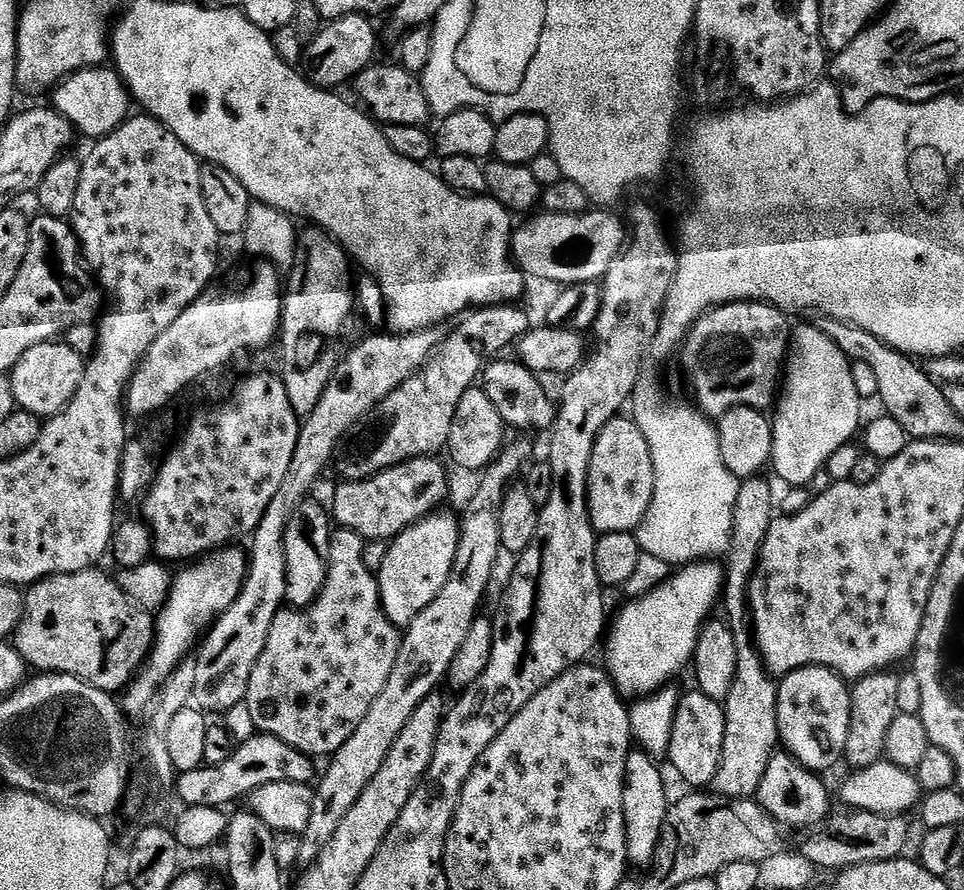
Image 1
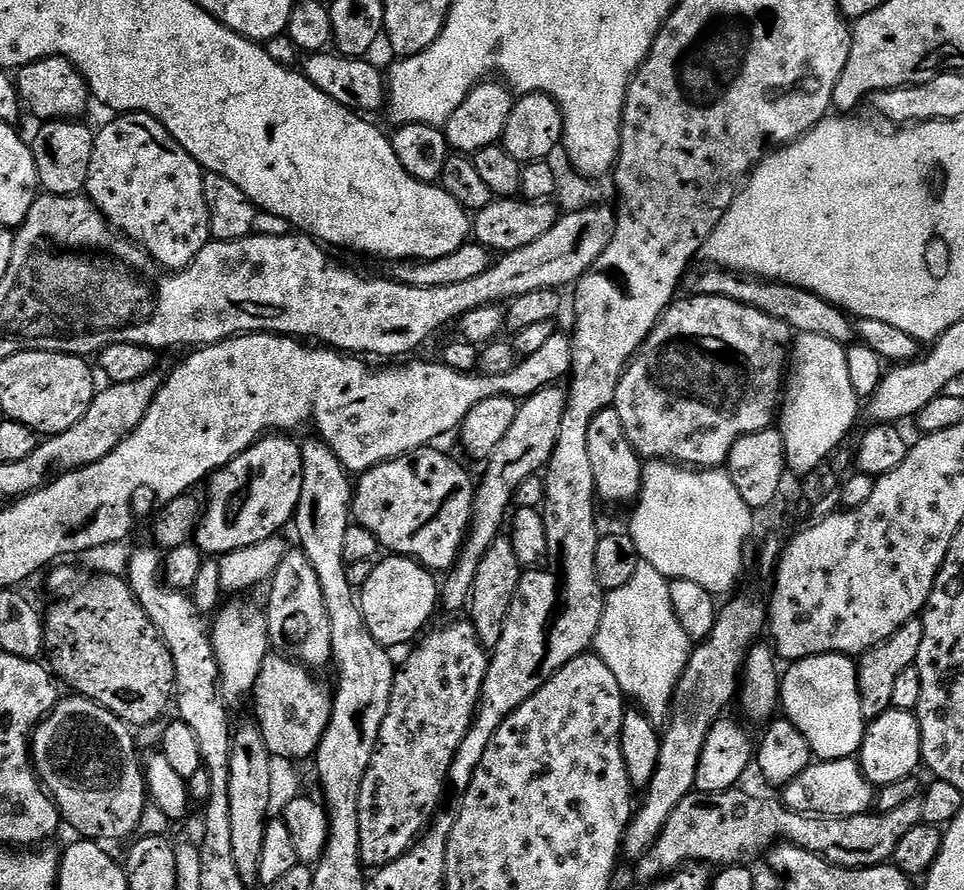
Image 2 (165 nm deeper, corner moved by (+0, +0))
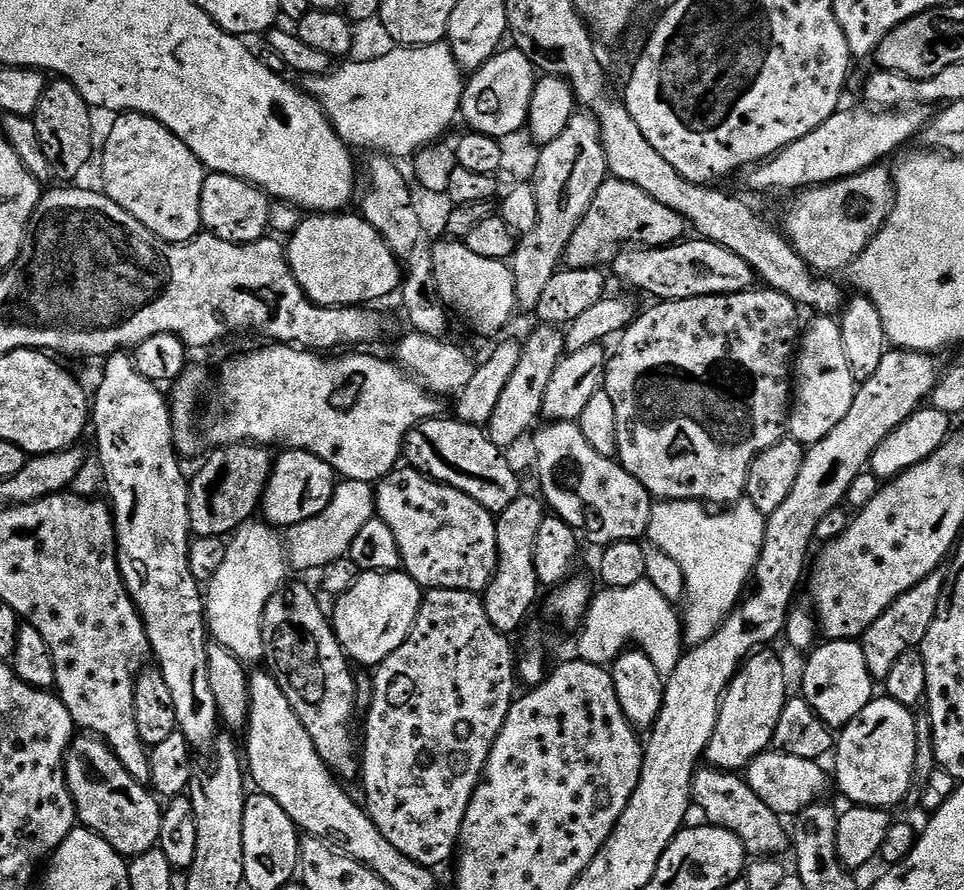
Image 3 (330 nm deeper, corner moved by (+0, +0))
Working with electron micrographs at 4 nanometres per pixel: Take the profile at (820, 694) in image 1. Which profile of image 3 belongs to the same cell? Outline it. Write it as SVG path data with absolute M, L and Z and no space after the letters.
M830 640L813 647L808 658L799 691L824 724L833 730L843 730L874 699L874 681L870 670L866 670L866 654L862 654L862 646L857 641Z

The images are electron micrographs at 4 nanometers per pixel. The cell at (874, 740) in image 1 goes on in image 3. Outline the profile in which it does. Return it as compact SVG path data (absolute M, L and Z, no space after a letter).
M943 571L922 578L918 586L906 590L906 594L895 600L890 610L886 610L886 614L882 614L882 618L878 618L878 622L874 622L874 626L870 626L870 630L860 637L858 642L862 646L862 654L866 654L866 670L870 670L873 681L883 682L902 654L919 649L926 638L926 630L930 630L930 622L934 622L934 614L942 598L944 578Z

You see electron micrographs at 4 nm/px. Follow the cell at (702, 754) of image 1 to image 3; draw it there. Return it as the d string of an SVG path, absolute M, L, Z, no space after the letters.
M770 651L753 652L720 701L718 726L714 726L706 753L707 763L713 768L739 773L747 769L754 757L772 748L774 726L778 726L778 718L782 718L782 706L790 698L790 691L788 680L784 677L784 664Z

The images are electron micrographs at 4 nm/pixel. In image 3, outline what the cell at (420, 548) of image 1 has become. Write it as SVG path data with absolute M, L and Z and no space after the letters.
M403 570L361 572L354 586L350 586L346 594L336 597L334 612L330 617L338 642L344 647L344 655L357 665L369 666L381 664L390 658L390 654L394 654L394 650L406 642L418 618L421 599L420 584Z

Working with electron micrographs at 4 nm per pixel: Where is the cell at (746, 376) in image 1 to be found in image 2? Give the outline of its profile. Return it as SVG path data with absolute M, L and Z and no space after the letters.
M689 295L684 299L688 300L677 299L664 311L664 317L657 322L656 328L648 335L643 346L636 353L635 360L629 364L618 384L614 406L618 410L618 418L622 418L622 426L626 430L627 437L630 438L630 442L636 447L636 452L645 461L679 462L681 465L691 466L696 470L720 468L727 465L730 450L734 450L734 442L738 442L738 438L773 427L778 416L778 409L782 404L782 393L786 387L786 369L794 333L778 318L770 318L770 314L762 314L762 310L754 310L750 306L746 306L742 302L734 302L730 298Z

